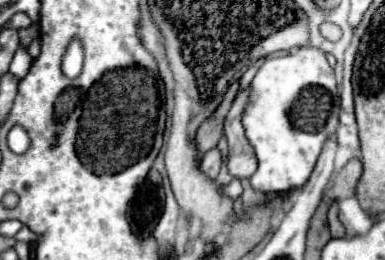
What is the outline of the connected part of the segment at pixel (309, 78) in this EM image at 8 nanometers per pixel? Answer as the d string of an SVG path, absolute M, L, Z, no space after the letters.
M300 47L288 55L270 57L252 81L250 105L242 115L246 137L258 157L258 169L250 177L252 187L276 193L302 187L316 165L324 141L338 127L338 113L336 79L324 51Z

